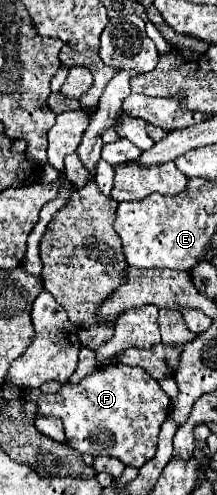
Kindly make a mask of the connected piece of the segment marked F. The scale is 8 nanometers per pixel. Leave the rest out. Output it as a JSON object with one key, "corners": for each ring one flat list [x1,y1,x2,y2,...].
{"corners":[[122,363,102,365,80,383,66,383,58,393,40,395,38,399,38,415,62,419,66,445,94,457,118,457,134,467,142,467,154,457,158,431,168,411,170,397,162,391,160,383,140,367,126,367]]}

